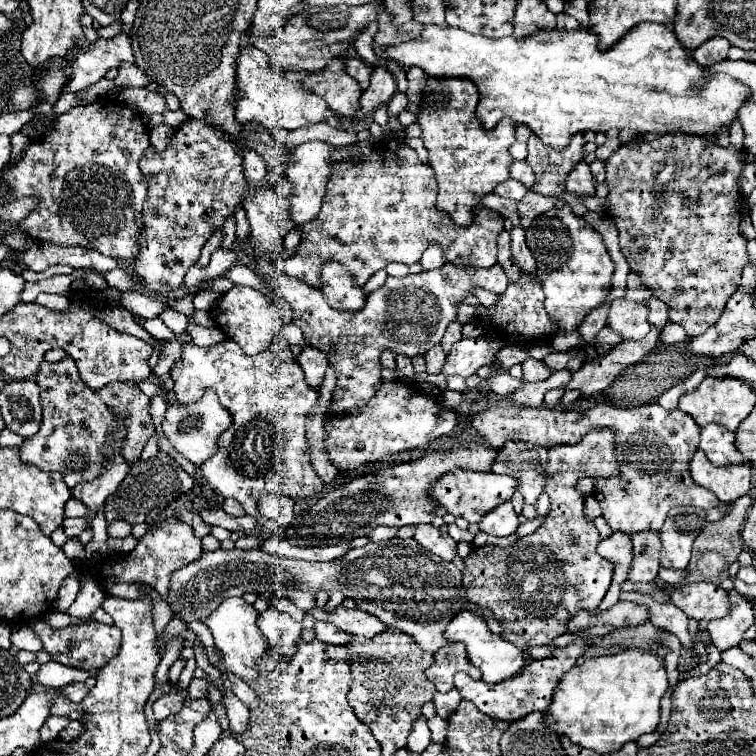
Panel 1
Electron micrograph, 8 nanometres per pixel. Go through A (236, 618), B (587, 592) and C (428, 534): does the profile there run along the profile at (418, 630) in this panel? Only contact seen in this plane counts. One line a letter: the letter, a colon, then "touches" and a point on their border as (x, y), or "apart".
A: touches (220, 603)
B: touches (464, 588)
C: touches (429, 551)

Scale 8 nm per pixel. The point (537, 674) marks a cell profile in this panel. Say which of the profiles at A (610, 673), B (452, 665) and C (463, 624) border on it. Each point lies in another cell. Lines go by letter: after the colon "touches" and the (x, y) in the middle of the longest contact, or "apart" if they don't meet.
A: touches (556, 686)
B: touches (467, 674)
C: touches (505, 679)

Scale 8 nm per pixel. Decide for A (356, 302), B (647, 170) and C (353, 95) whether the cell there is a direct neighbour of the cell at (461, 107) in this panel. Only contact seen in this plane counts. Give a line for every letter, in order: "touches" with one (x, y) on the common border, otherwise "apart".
A: apart
B: apart
C: apart

